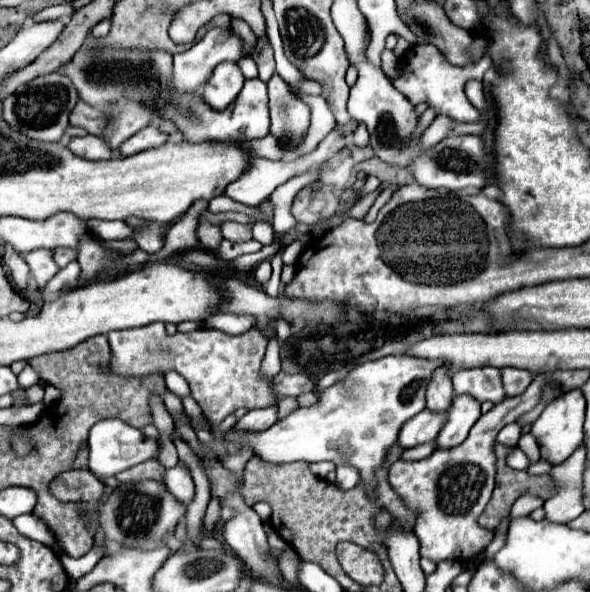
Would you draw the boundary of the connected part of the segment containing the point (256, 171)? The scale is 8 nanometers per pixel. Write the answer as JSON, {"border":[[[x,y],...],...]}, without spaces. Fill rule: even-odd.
{"border":[[[334,128],[334,130],[328,132],[328,136],[318,144],[318,148],[316,148],[314,152],[310,152],[310,154],[306,154],[306,156],[302,156],[302,158],[296,158],[296,160],[290,160],[290,162],[288,162],[288,160],[272,162],[272,160],[266,160],[266,158],[250,158],[250,160],[248,160],[248,166],[246,166],[246,170],[244,170],[244,174],[242,174],[238,180],[234,180],[232,184],[226,186],[226,196],[230,196],[232,200],[236,200],[236,202],[240,202],[240,204],[246,204],[246,206],[258,206],[260,202],[264,202],[264,200],[270,198],[270,194],[276,190],[276,186],[284,184],[286,180],[290,180],[290,178],[296,176],[296,174],[302,174],[302,172],[306,172],[306,170],[310,170],[310,168],[314,168],[314,166],[326,162],[332,154],[336,154],[336,152],[342,150],[344,146],[348,146],[348,138]]]}

